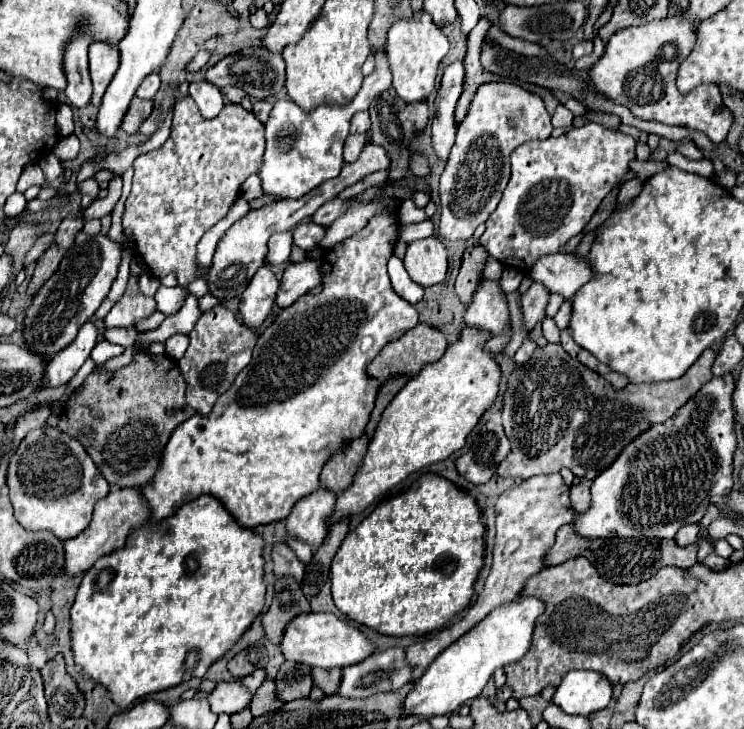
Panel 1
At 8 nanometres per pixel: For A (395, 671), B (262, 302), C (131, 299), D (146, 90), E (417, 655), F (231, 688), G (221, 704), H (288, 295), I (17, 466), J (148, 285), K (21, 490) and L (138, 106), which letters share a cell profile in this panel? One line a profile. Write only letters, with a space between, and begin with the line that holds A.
A
B
C
D
E
F G
H
I K
J
L

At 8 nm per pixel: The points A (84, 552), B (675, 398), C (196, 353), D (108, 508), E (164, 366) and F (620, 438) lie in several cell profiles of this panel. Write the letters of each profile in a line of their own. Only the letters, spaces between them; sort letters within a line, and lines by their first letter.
A D
B F
C
E

